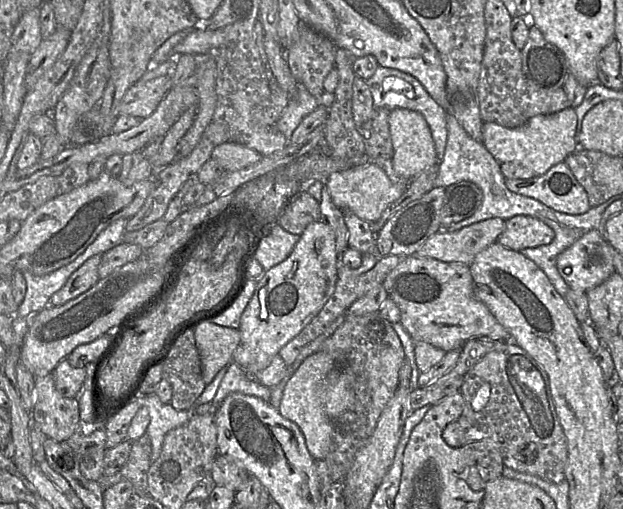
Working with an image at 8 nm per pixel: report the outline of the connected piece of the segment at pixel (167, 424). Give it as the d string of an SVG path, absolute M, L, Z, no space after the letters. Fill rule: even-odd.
M156 394L137 397L139 405L146 407L150 422L146 436L151 445L151 462L155 461L163 446L167 433L185 425L191 419L190 411L176 410L170 404L164 404Z

